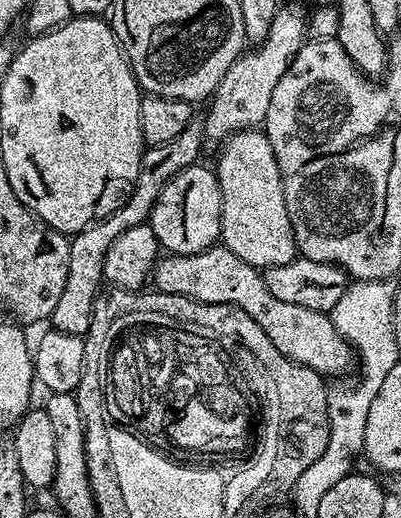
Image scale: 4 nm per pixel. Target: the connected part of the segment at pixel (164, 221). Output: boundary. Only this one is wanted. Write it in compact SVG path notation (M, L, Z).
M197 162L174 174L162 194L158 194L158 202L154 202L150 223L165 253L177 256L198 254L220 240L222 190L215 171L202 165Z

